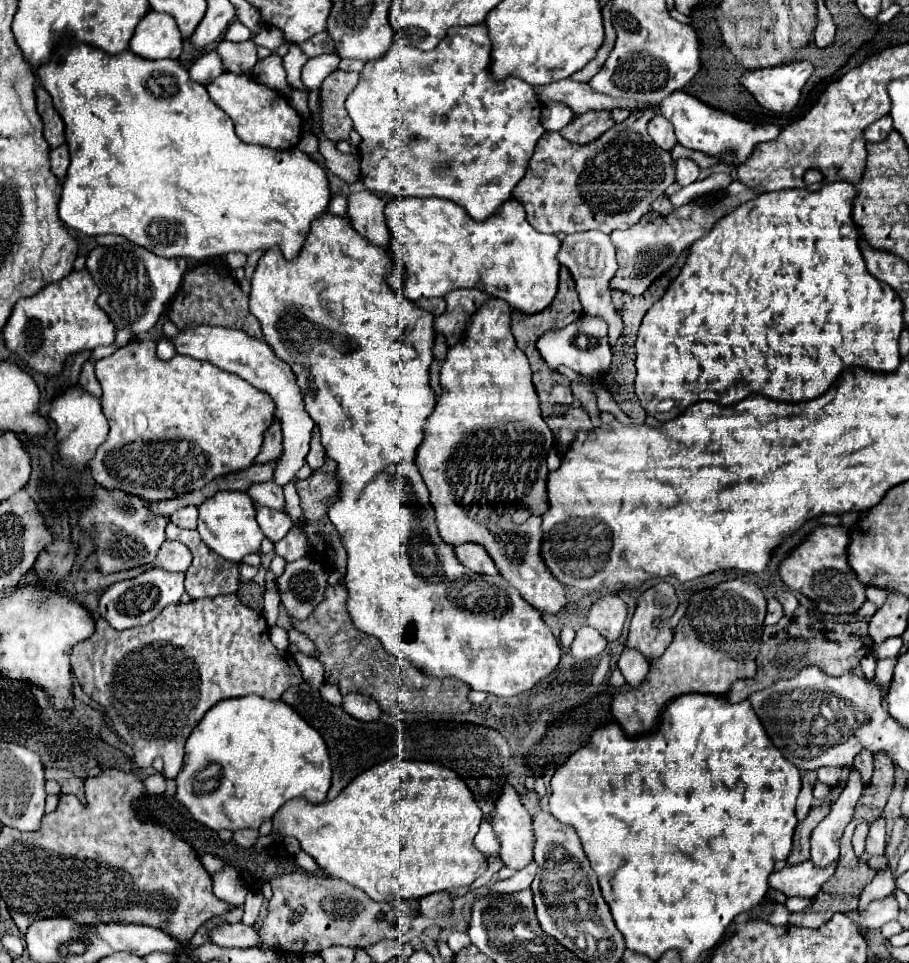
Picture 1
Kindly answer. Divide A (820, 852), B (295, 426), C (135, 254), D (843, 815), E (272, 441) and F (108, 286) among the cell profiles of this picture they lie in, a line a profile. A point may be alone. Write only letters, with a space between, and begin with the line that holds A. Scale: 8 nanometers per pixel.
A D
B
C F
E

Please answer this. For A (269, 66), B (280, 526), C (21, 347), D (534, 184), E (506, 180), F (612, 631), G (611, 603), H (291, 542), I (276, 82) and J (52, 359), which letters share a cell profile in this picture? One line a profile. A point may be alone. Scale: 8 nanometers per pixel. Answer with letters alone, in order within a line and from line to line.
A I
B
C J
D
E
F G
H

